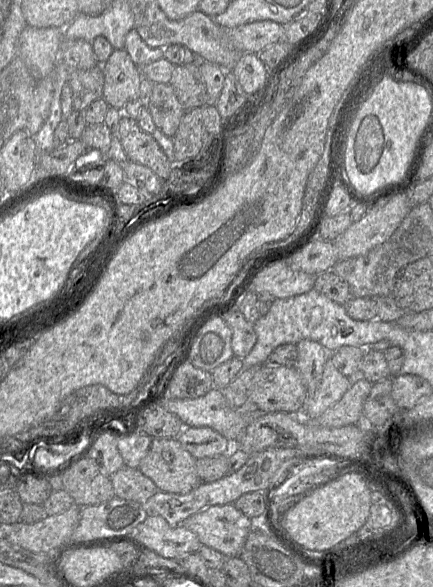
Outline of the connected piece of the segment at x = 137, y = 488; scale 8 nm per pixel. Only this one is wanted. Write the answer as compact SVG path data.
M127 466L111 476L115 496L145 504L159 490L154 482L146 477L139 468Z

